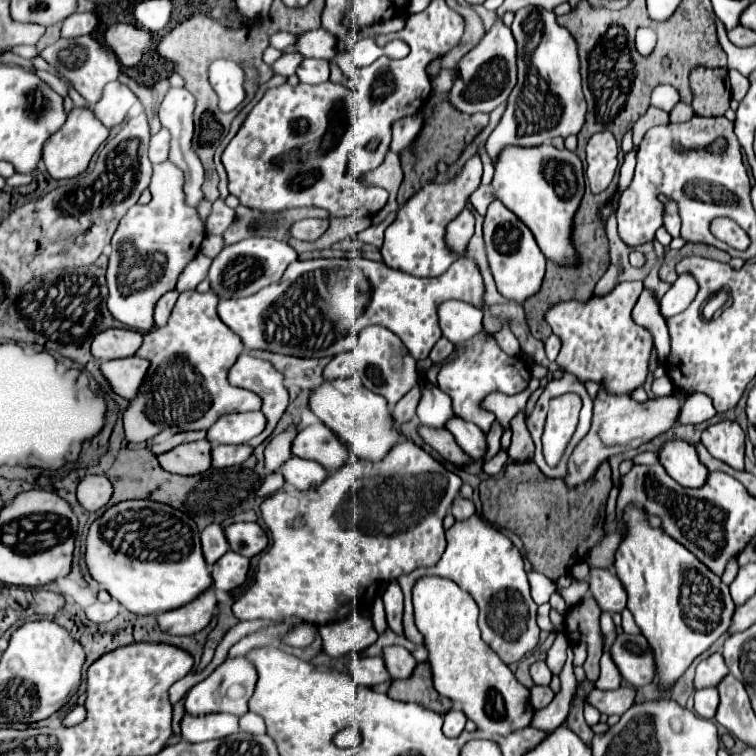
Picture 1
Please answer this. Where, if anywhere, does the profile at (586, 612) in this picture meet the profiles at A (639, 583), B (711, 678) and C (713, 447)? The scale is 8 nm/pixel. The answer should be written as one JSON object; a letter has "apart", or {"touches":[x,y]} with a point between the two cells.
{"A":"apart","B":"apart","C":"apart"}

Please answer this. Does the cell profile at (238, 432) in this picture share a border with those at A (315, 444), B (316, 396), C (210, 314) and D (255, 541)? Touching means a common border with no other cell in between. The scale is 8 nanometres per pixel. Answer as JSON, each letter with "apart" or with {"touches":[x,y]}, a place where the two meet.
{"A":"apart","B":"apart","C":{"touches":[233,412]},"D":"apart"}

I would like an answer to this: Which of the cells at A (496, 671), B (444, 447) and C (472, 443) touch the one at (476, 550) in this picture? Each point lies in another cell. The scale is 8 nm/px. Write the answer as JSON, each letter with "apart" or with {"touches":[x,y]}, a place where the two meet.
{"A":{"touches":[473,600]},"B":"apart","C":"apart"}

